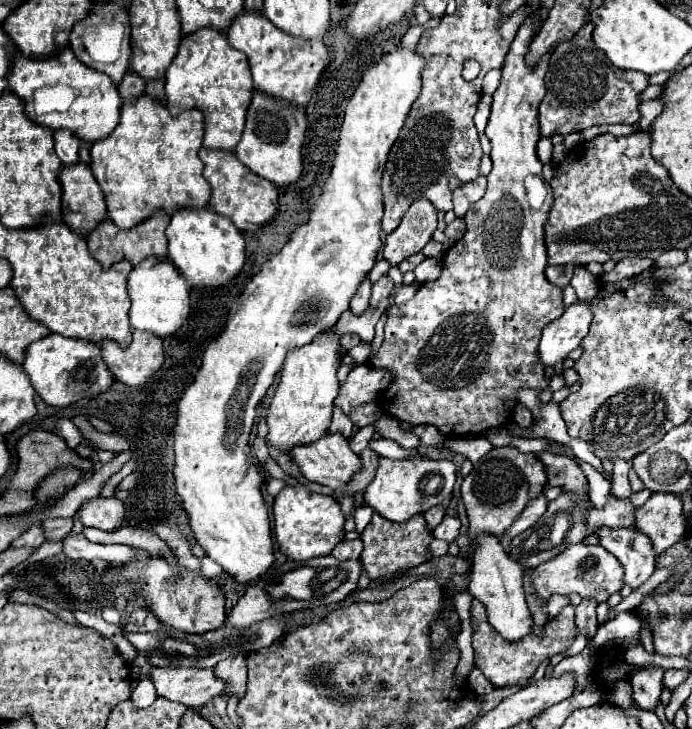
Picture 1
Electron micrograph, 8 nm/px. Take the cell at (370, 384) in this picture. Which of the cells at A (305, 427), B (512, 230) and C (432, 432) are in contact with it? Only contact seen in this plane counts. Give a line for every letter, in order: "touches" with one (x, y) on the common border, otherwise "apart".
A: touches (336, 395)
B: touches (388, 370)
C: apart

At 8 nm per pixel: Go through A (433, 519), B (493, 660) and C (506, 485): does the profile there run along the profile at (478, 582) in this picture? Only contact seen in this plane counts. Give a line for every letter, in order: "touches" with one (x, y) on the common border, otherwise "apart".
A: apart
B: touches (492, 625)
C: touches (487, 533)

